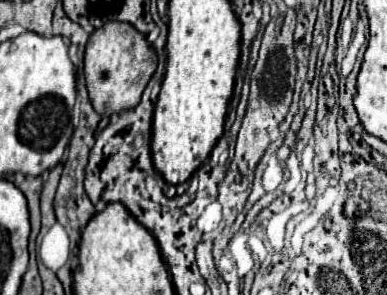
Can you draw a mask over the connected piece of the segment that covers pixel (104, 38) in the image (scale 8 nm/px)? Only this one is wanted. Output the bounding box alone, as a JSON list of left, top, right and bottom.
[83,20,157,116]

